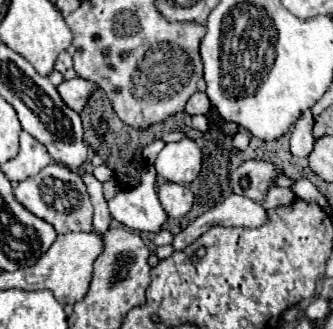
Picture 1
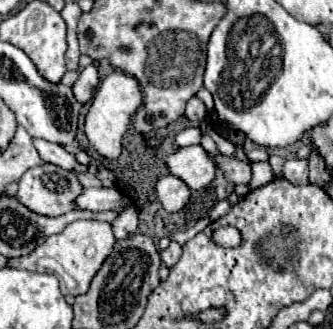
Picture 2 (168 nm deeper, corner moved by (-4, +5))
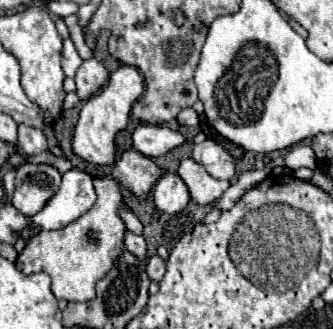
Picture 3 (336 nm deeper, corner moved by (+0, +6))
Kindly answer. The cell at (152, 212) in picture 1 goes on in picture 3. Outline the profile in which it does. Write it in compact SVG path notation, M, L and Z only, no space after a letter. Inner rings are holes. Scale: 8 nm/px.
M68 170L68 172L62 174L62 186L60 186L60 190L48 200L48 204L44 206L44 210L40 210L40 214L36 214L36 216L30 218L30 224L32 226L40 226L42 230L64 228L66 224L74 222L78 216L82 216L84 212L88 212L94 202L96 202L96 192L94 192L90 174L82 172L82 170Z

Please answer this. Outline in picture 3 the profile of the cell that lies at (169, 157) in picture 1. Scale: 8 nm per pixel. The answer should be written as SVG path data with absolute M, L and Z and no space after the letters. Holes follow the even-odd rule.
M186 158L186 160L180 162L178 176L184 180L184 184L188 186L188 192L192 196L192 200L198 202L198 204L214 202L214 200L218 200L230 188L230 182L212 178L204 170L204 166L200 166L198 162L194 162L192 158Z

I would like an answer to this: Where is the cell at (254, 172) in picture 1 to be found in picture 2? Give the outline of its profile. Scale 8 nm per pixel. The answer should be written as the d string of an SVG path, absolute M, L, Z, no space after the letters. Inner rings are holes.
M204 135L204 139L202 139L200 145L202 145L204 151L212 157L212 161L214 161L222 171L224 171L224 177L226 177L228 181L232 181L234 185L250 183L252 171L250 171L250 165L248 165L246 161L240 161L236 155L232 155L232 157L222 155L222 153L218 151L216 143L214 143L208 135Z

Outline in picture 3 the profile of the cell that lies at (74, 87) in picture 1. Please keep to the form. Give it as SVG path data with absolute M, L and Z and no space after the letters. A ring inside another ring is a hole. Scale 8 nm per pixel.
M90 58L82 62L74 80L76 80L78 98L88 100L96 90L100 90L100 86L104 86L104 82L108 80L108 72L102 66L102 62L98 62L96 58Z

